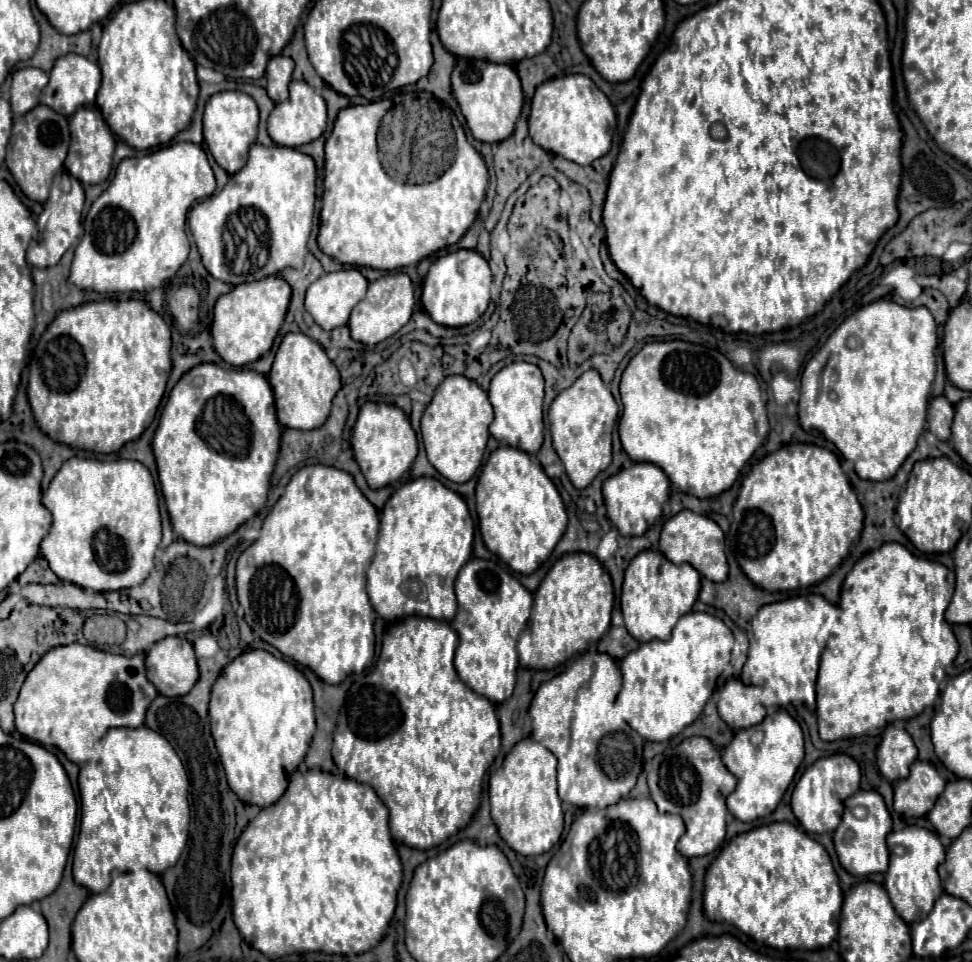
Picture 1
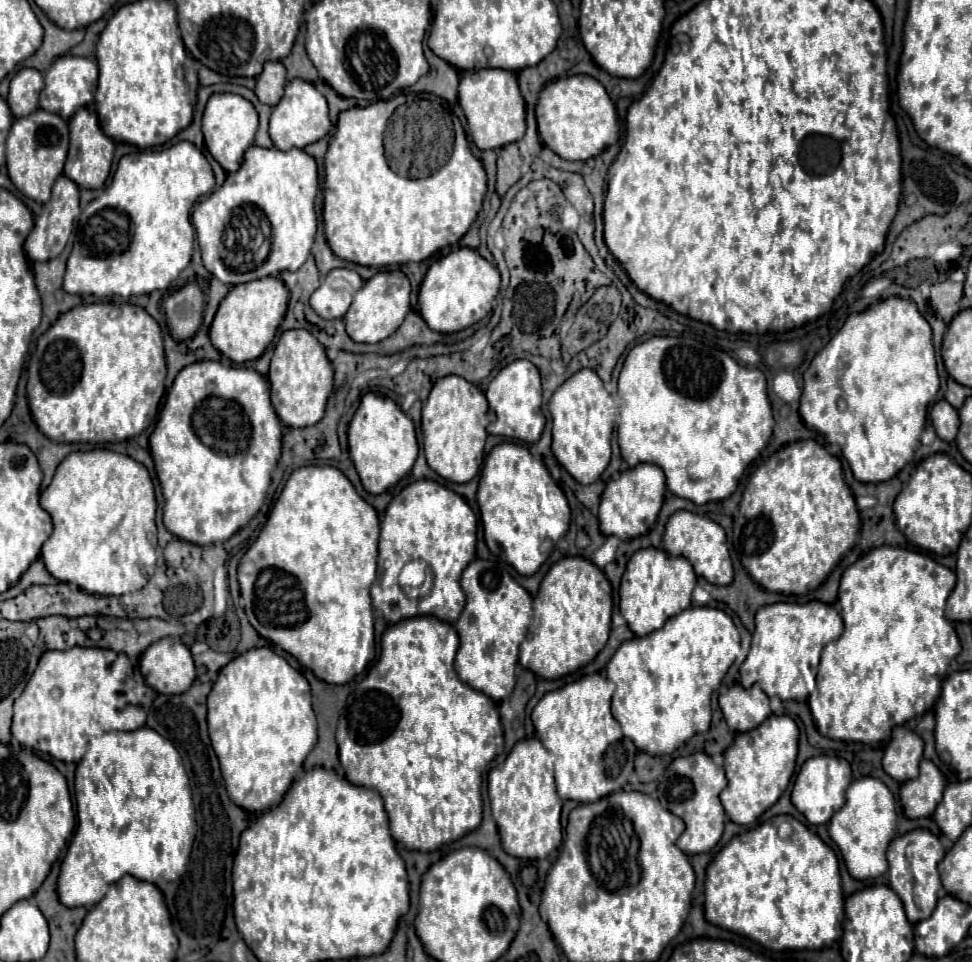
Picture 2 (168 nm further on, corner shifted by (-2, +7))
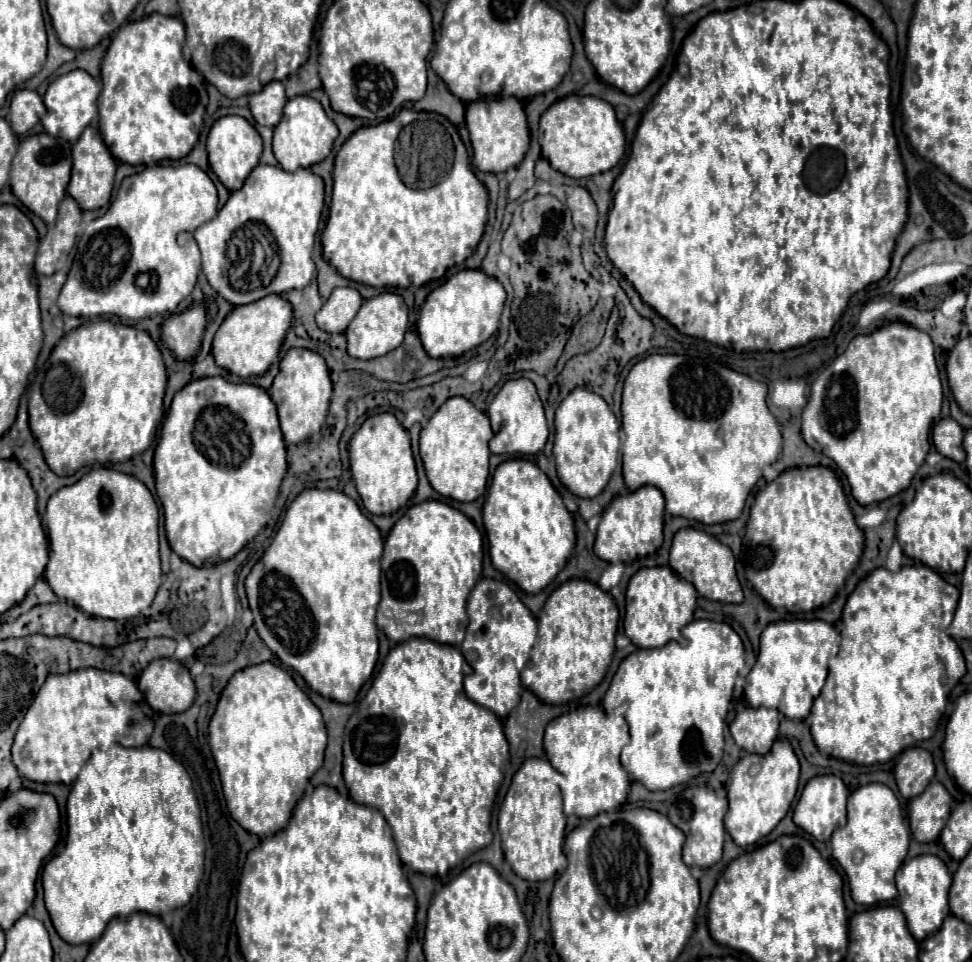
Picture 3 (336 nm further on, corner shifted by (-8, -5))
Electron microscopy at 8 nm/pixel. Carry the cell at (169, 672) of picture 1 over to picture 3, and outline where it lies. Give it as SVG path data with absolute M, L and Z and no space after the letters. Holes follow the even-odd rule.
M172 659L152 661L138 677L138 687L156 713L182 713L196 697L188 669Z

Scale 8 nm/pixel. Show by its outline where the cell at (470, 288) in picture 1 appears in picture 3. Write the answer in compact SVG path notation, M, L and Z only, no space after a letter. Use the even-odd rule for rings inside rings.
M464 269L456 273L444 285L434 289L420 307L416 331L424 343L424 351L428 351L428 355L434 359L442 359L458 357L478 347L492 333L496 333L504 301L506 291L498 279L486 275L480 269Z

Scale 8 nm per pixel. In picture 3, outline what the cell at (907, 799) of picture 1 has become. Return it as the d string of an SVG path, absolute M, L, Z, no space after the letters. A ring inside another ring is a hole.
M932 781L922 795L914 797L908 807L912 837L920 843L930 843L940 837L944 823L948 821L954 799L948 795L942 783Z

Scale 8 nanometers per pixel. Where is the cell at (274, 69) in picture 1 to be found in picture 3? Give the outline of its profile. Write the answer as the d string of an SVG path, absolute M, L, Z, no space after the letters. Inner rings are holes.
M270 81L268 85L264 85L264 89L260 93L250 95L248 107L258 125L276 127L282 117L284 103L286 103L284 85L280 81Z

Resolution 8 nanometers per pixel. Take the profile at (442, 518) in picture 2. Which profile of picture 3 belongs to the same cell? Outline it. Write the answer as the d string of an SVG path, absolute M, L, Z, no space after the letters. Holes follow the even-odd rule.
M424 501L412 505L406 515L392 527L384 543L382 555L382 601L378 605L376 625L392 643L402 643L412 637L436 639L458 647L468 625L466 603L472 587L482 573L482 537L474 523L454 507L442 501Z

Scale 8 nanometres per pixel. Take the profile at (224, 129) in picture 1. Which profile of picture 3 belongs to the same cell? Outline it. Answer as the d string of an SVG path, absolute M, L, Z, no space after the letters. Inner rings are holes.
M228 115L218 119L208 135L208 161L210 161L210 169L216 173L216 177L222 181L222 185L228 191L236 191L242 187L244 179L250 175L250 171L258 165L260 155L262 155L262 139L256 133L256 129L242 117L236 115Z

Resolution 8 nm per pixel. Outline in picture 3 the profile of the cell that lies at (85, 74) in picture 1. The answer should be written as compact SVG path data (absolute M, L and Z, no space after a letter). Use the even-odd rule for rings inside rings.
M76 69L58 77L54 83L48 85L44 95L46 115L44 119L40 119L44 131L48 131L48 135L52 137L68 139L68 143L76 143L76 139L80 137L80 131L84 131L84 127L94 123L98 117L98 107L96 107L98 97L100 97L100 85L86 71Z

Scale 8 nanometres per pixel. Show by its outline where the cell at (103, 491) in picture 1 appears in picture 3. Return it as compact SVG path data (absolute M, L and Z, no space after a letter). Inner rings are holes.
M100 467L78 483L60 489L48 499L42 525L46 525L50 559L44 571L52 591L98 619L132 619L154 601L162 581L158 553L158 505L142 481L132 475Z

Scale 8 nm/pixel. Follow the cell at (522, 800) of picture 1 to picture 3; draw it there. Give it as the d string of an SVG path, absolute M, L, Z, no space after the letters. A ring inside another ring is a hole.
M546 757L526 759L512 779L506 799L498 813L498 831L502 837L502 851L514 873L526 881L546 881L556 877L566 867L562 851L566 815L562 811L560 773Z

